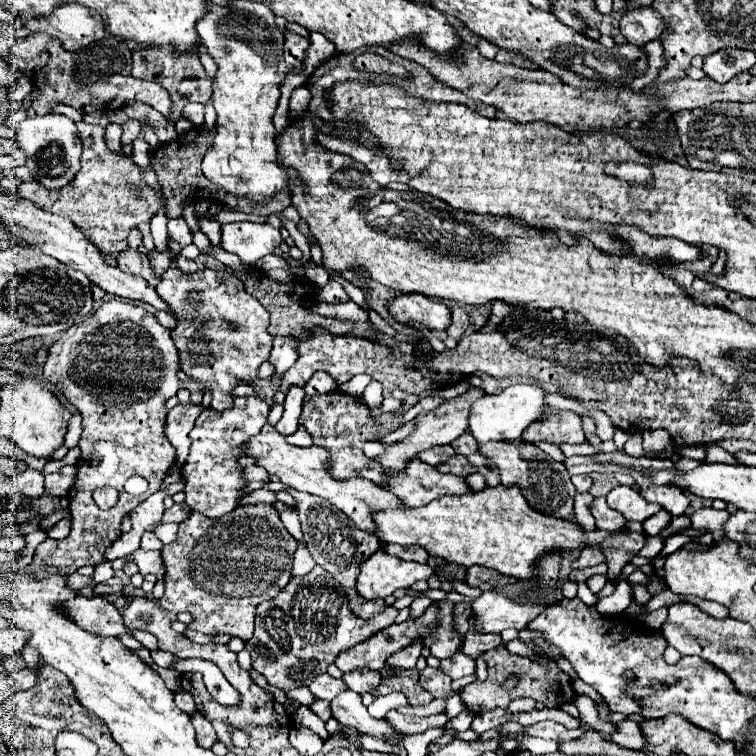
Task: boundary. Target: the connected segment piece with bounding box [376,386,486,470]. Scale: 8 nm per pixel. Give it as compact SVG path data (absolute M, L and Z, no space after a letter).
M470 386L464 394L460 394L460 396L452 398L452 400L440 404L436 410L416 416L416 420L418 420L418 428L416 428L416 432L414 432L412 436L408 436L406 440L392 444L390 450L386 450L386 452L384 452L382 456L378 456L376 460L378 460L384 468L400 470L400 468L404 468L404 464L406 464L408 460L416 458L418 452L422 452L422 450L426 450L426 448L430 448L430 446L436 446L436 444L450 444L454 438L458 438L458 436L462 436L462 434L466 432L466 428L468 428L470 408L472 408L472 404L474 404L478 398L482 398L484 394L486 394L486 392L484 392L482 388Z

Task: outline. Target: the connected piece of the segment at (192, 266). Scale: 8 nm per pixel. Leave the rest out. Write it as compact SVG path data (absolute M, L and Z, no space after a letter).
M178 256L176 258L176 266L182 270L182 272L196 272L196 270L202 270L202 268L206 268L206 264L198 258L198 260L186 260L184 256Z

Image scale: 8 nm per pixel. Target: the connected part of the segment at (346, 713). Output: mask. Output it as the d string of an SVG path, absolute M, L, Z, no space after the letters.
M344 690L344 694L338 694L330 704L332 704L332 716L338 718L340 724L356 728L358 732L370 734L388 744L392 744L398 738L400 738L398 744L404 742L404 734L400 734L388 720L376 720L368 716L368 710L362 706L360 696L356 692Z

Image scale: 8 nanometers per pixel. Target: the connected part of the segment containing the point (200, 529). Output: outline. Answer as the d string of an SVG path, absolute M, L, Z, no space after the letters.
M248 504L238 506L230 514L210 520L200 512L192 512L186 522L180 524L178 538L162 548L162 558L166 566L164 576L164 596L160 606L168 612L189 612L193 616L188 628L207 635L230 634L248 640L254 630L256 606L268 598L274 598L290 580L292 554L296 550L296 540L280 522L278 512L270 504Z

